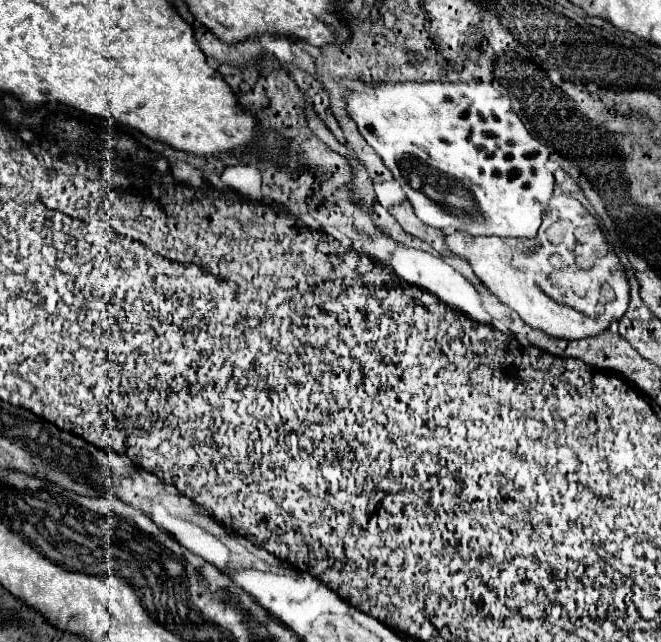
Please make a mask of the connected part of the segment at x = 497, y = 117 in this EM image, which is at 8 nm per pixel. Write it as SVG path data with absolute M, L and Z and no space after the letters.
M404 82L370 84L372 90L356 88L348 96L348 114L356 120L360 134L376 150L386 168L400 182L416 216L446 232L468 232L472 236L534 238L542 214L554 194L554 176L546 168L548 148L526 130L512 112L508 96L490 84L450 82Z

